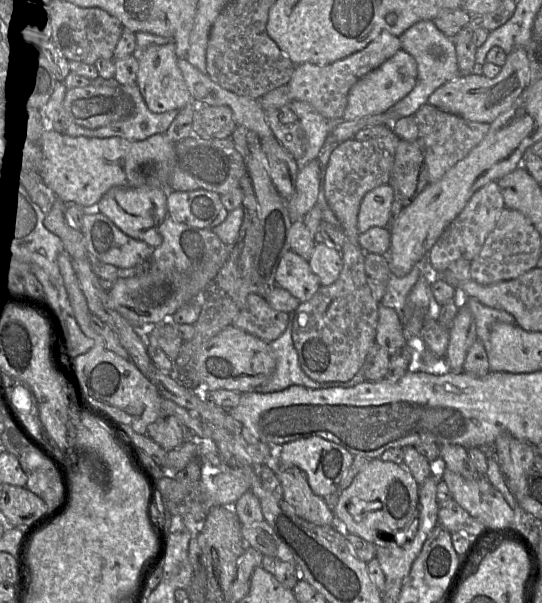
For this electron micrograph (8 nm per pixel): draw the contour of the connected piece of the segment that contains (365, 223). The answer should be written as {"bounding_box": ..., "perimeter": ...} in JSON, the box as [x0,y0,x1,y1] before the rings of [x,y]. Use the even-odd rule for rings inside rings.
{"bounding_box":[357,183,393,233],"perimeter":[[[389,183],[366,193],[357,215],[359,233],[372,227],[387,227],[393,200],[393,188]]]}

